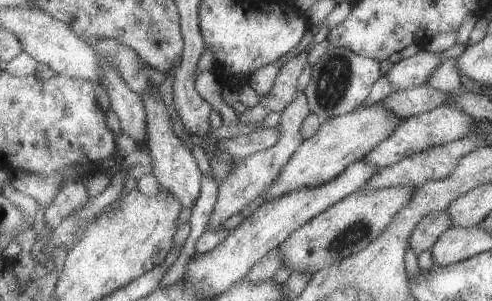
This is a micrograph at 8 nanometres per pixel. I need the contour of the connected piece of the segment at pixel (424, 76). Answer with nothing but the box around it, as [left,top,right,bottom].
[385,50,445,90]

